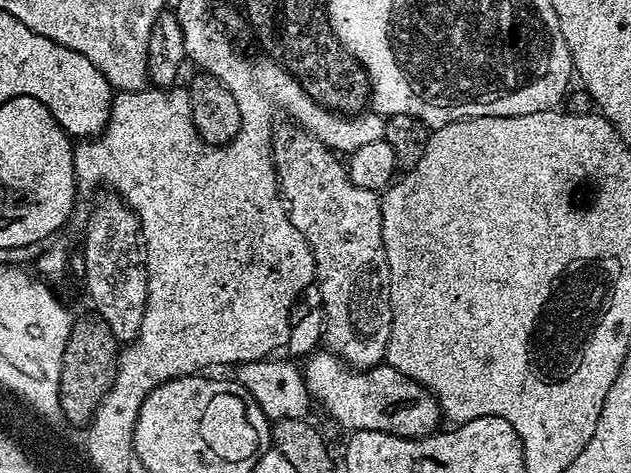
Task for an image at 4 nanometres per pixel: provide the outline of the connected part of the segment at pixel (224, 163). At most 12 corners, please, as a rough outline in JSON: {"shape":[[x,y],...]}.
{"shape":[[120,90],[72,149],[140,219],[142,330],[104,399],[271,357],[316,279],[274,112],[208,144]]}

